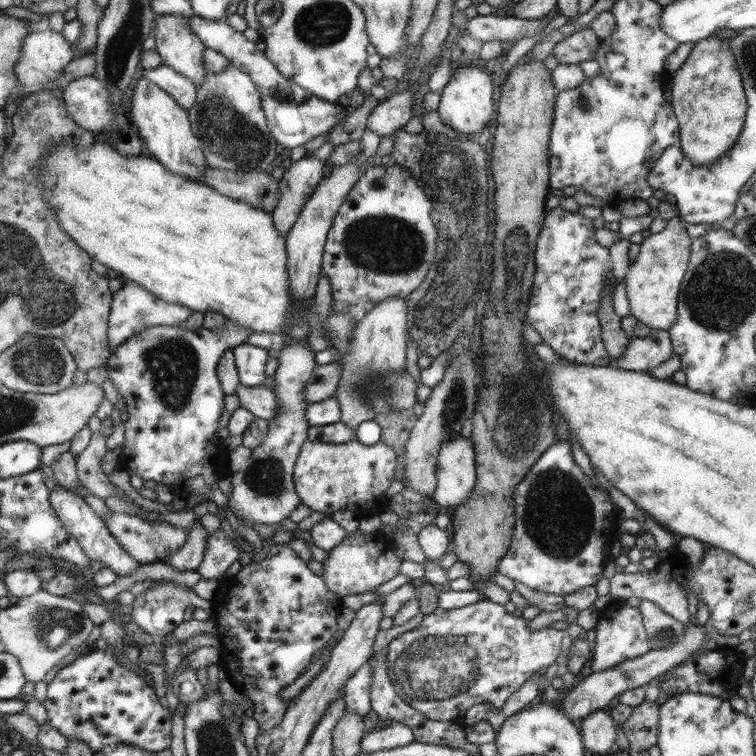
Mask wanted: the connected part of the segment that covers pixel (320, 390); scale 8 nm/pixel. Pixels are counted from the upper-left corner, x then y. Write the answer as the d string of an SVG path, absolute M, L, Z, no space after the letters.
M335 362L315 366L311 379L301 390L303 402L313 404L335 397L339 380L340 370L335 366Z

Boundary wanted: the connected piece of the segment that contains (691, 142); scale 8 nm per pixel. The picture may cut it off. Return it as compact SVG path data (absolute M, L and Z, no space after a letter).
M715 36L693 43L685 61L668 76L671 102L680 127L678 146L693 166L715 161L740 136L744 126L743 114L748 108L745 106L741 79L729 39Z

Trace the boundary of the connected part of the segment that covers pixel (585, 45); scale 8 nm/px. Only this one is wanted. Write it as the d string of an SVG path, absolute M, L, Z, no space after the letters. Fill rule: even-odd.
M588 27L576 31L562 39L551 49L552 56L558 64L577 64L583 60L593 60L601 40Z

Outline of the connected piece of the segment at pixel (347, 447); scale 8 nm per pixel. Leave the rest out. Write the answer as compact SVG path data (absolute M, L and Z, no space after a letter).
M356 439L344 444L305 440L292 470L292 481L300 504L311 512L330 516L338 511L350 511L357 520L368 519L387 510L390 499L384 492L393 482L399 463L397 454L381 442L361 445Z

